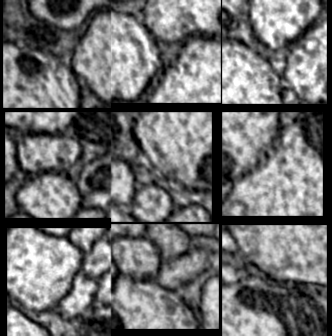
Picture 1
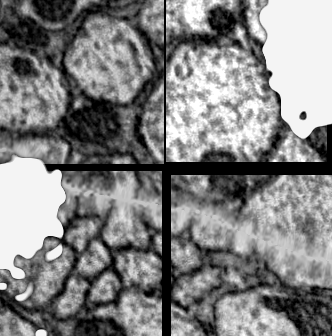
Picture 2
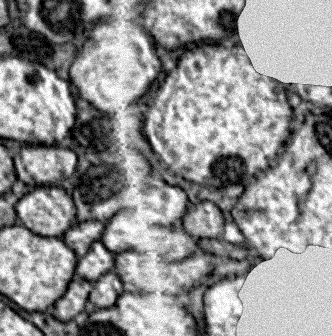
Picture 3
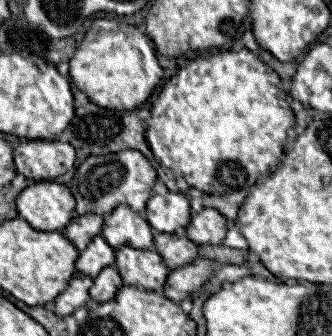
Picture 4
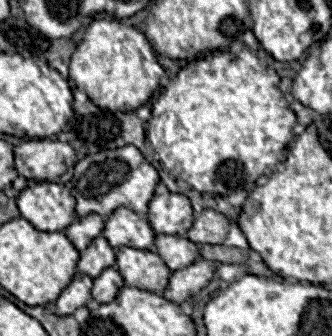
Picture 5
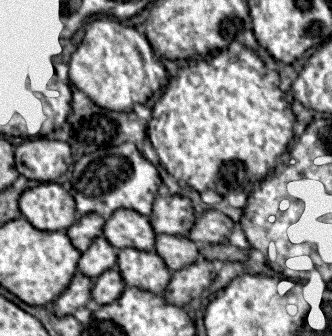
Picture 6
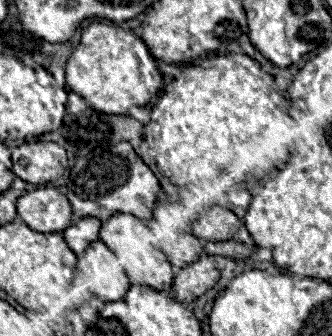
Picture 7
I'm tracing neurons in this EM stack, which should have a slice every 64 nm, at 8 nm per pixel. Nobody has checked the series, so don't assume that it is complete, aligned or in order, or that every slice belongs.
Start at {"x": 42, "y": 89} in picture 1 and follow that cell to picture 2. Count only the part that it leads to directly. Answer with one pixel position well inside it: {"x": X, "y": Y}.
{"x": 0, "y": 86}

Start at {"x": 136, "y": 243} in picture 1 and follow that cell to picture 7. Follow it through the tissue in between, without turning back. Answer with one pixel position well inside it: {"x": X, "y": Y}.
{"x": 148, "y": 267}

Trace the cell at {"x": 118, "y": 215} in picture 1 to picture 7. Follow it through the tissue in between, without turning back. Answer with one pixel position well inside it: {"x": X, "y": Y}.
{"x": 124, "y": 234}

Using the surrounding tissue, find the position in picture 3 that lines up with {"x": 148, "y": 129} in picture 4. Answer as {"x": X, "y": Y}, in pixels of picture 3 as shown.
{"x": 147, "y": 123}

